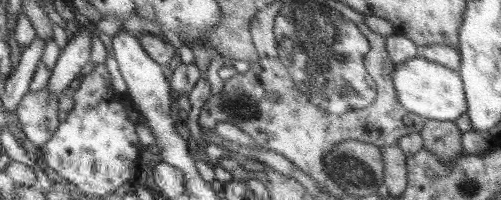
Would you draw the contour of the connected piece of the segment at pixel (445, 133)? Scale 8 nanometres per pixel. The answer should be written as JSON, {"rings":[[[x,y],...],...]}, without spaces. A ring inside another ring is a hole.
{"rings":[[[429,119],[419,132],[426,146],[446,164],[454,164],[454,160],[462,158],[462,131],[453,121],[438,121]]]}

